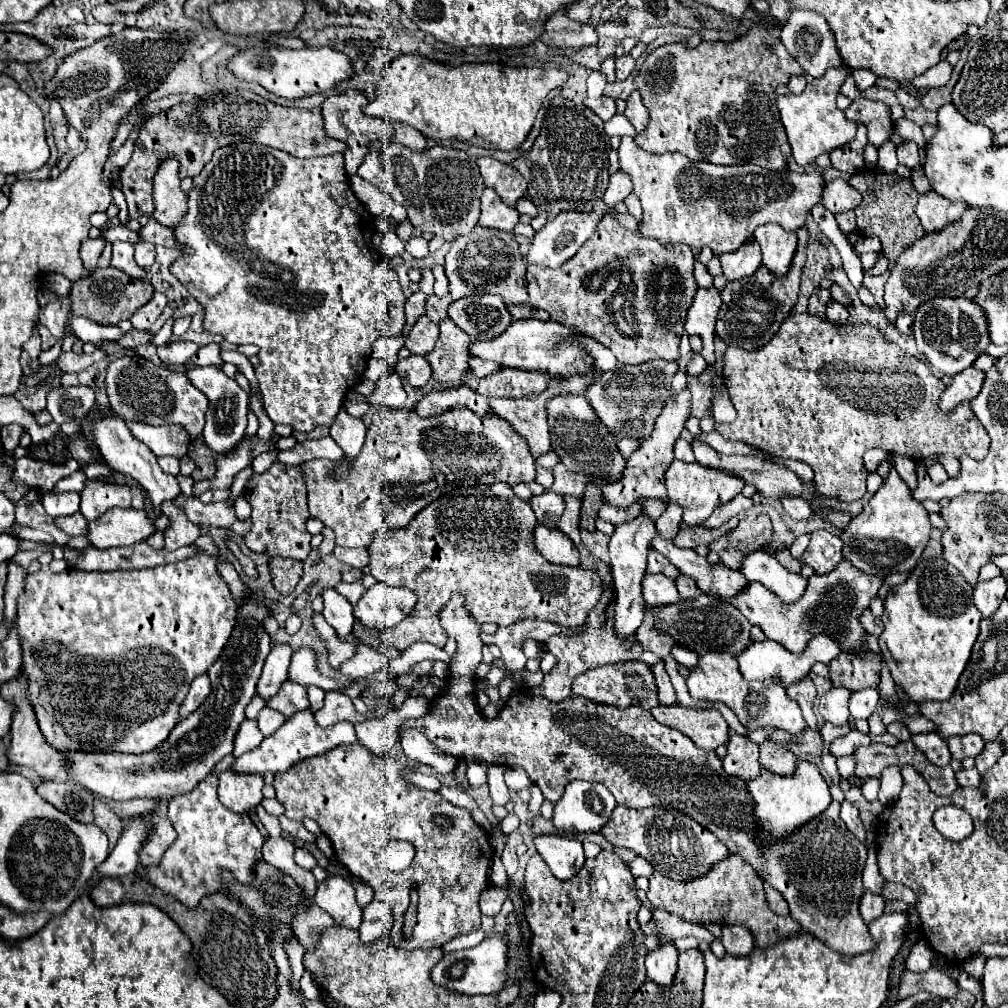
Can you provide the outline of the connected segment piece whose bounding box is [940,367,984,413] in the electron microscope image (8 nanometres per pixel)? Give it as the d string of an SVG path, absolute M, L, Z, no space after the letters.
M968 367L964 369L962 373L954 375L950 385L946 387L946 391L942 393L940 397L940 409L944 413L952 411L958 403L962 401L970 401L972 397L976 397L976 393L980 391L980 385L984 381L984 373L974 369L974 367Z

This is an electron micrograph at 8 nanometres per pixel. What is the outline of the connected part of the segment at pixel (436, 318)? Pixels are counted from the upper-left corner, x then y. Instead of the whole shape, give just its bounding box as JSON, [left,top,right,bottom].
[426,295,452,325]

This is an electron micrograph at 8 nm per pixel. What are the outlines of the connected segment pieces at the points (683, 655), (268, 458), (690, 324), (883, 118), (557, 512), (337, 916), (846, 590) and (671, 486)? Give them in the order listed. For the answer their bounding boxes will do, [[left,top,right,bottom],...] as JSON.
[[670,647,698,669],[250,451,276,475],[686,287,720,363],[844,97,894,147],[530,491,564,527],[314,875,362,929],[730,561,882,655],[666,461,744,527]]

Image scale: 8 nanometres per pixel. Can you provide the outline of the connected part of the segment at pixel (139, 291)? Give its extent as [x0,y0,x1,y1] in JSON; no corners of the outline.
[68,267,152,325]

